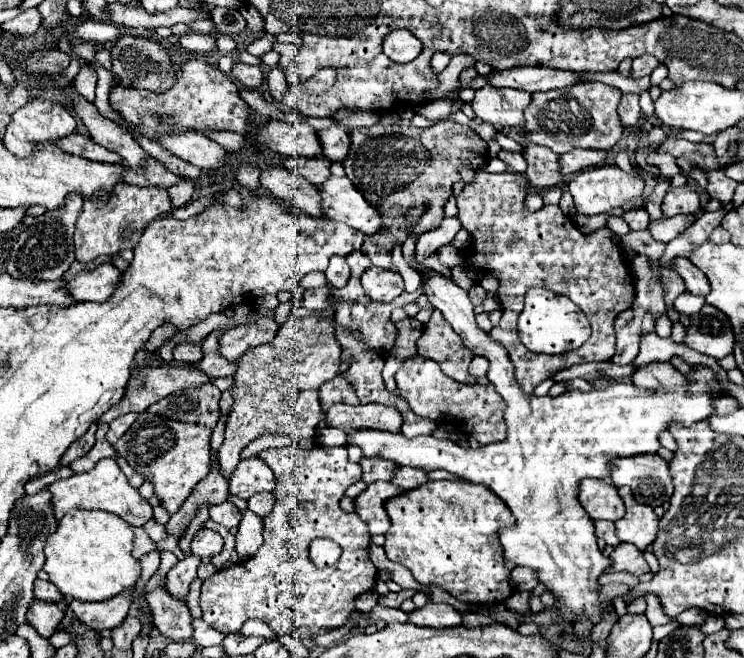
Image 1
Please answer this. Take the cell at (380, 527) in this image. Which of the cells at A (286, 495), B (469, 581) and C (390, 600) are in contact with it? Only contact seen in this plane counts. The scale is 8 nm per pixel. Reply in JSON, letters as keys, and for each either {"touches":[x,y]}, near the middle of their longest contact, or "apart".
{"A":{"touches":[363,522]},"B":{"touches":[387,513]},"C":"apart"}

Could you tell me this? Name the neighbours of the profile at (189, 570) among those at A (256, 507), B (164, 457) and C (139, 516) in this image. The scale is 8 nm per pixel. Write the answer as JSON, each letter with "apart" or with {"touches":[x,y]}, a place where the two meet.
{"A":"apart","B":"apart","C":"apart"}

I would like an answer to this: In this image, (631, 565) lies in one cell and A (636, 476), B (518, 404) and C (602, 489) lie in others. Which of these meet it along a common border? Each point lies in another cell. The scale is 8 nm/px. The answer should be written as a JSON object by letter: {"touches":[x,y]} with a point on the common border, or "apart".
{"A":"apart","B":{"touches":[607,558]},"C":"apart"}

